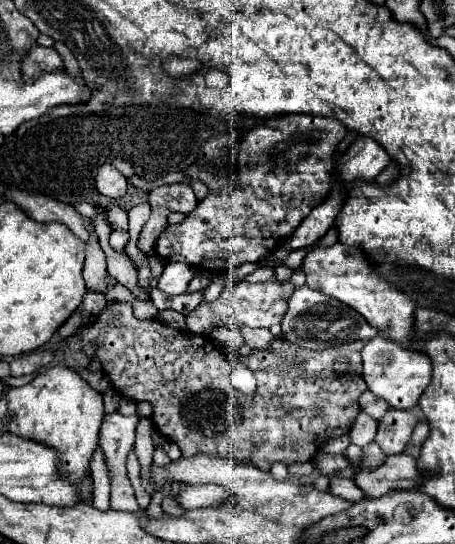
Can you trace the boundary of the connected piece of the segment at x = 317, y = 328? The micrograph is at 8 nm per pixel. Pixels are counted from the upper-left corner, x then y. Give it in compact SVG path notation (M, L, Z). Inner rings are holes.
M301 287L291 295L289 309L281 321L281 329L281 337L285 341L297 343L303 349L331 349L337 343L349 343L357 339L369 341L377 335L377 329L371 327L357 311L309 287Z

